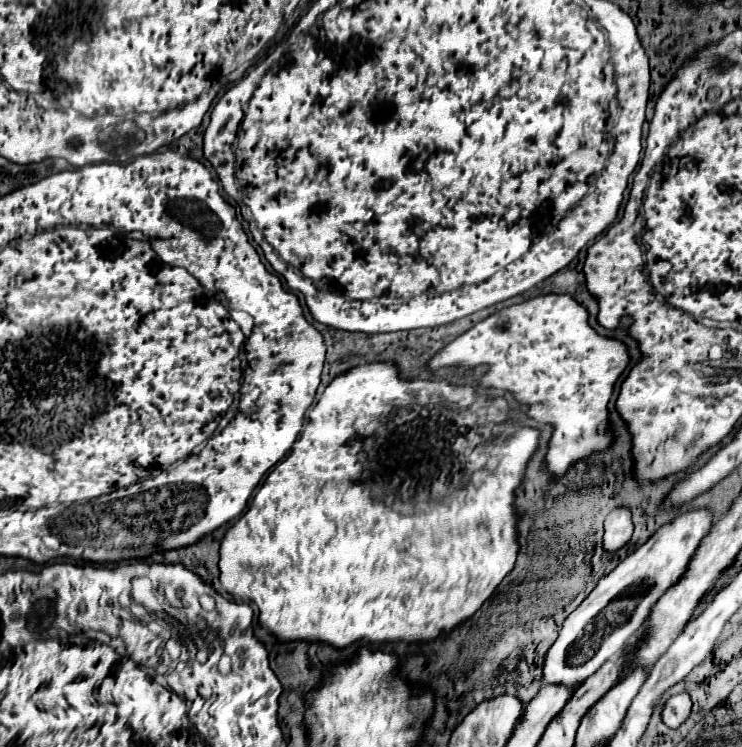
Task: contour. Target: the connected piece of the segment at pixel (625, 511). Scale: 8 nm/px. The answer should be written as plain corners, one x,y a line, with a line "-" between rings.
629,506
613,508
605,520
605,536
603,536
605,550
619,550
623,544
629,542
631,534
633,534
633,522

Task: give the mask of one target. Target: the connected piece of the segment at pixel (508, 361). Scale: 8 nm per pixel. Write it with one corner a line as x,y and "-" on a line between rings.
545,294
503,308
475,324
469,332
447,344
429,366
437,370
451,364
461,368
489,364
491,370
478,380
481,387
511,392
520,405
526,406
526,414
531,418
555,426
547,468
561,476
573,462
611,444
607,402
627,362
625,344
599,336
587,324
587,310
581,304
571,296

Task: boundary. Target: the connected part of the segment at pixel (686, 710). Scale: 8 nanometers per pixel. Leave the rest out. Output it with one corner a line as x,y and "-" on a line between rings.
687,692
683,694
677,694
677,696
671,696
665,706
663,706
663,712
661,712
661,720
669,726
669,728
679,728
687,716
691,714
691,698

